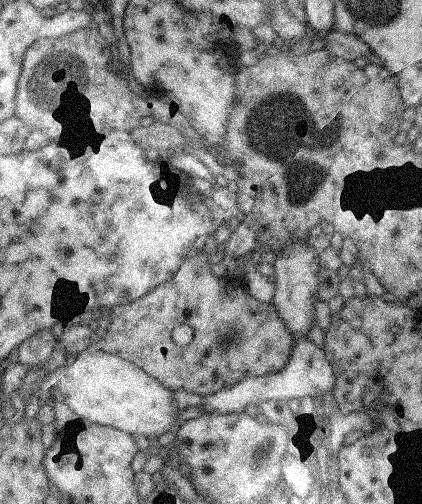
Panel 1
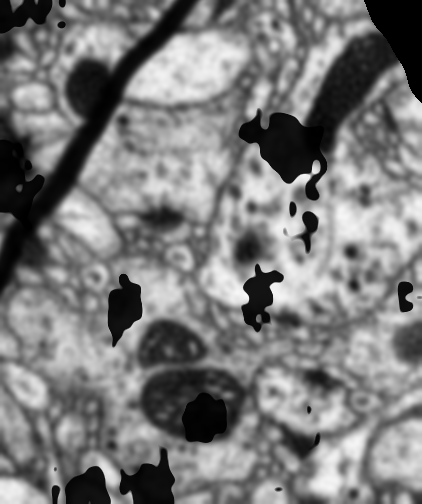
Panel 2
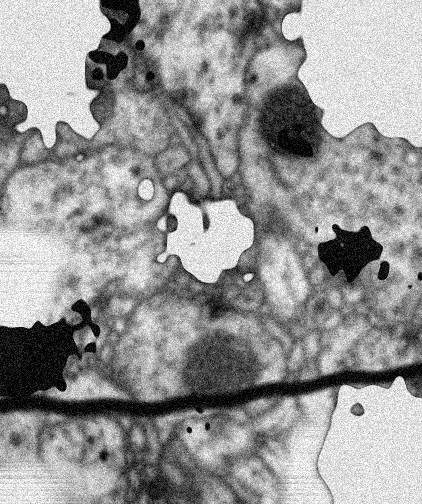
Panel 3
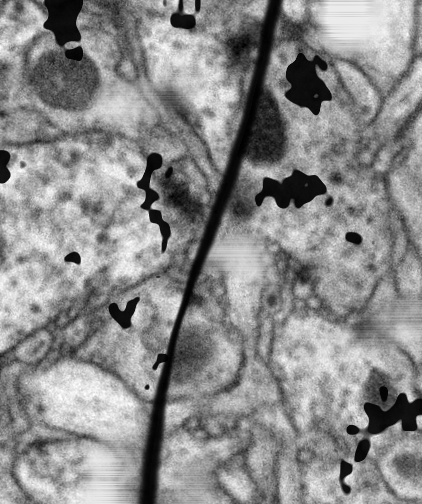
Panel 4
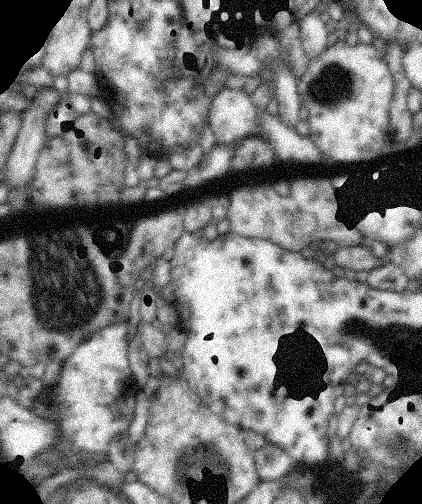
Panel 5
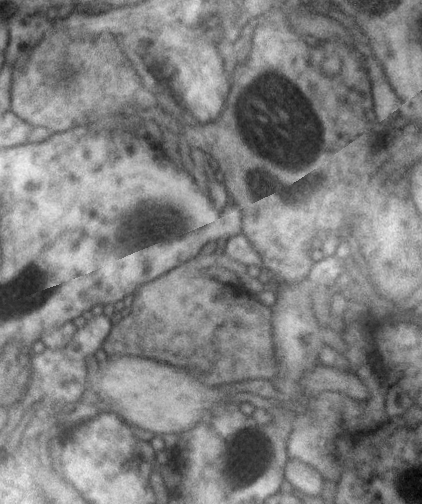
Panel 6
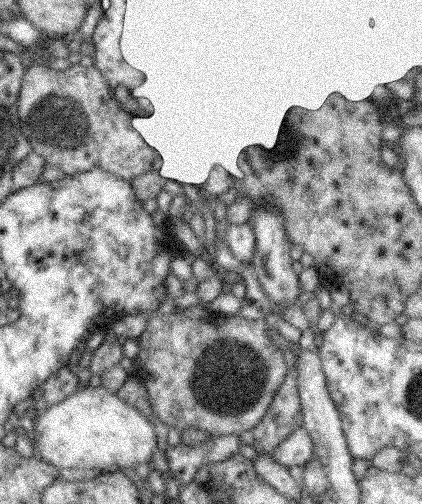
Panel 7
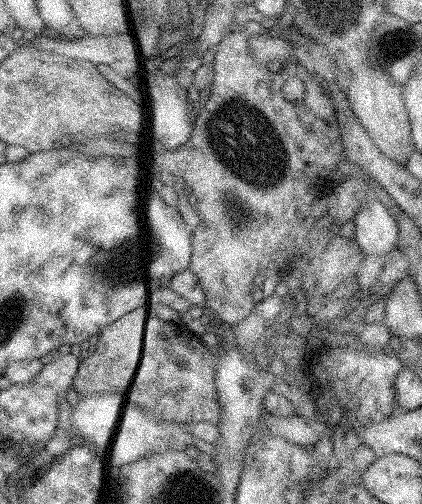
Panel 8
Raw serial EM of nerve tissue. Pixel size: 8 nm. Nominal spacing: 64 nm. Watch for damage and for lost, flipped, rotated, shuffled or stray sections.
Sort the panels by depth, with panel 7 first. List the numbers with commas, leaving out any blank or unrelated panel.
7, 3, 4, 1, 5, 2, 6, 8

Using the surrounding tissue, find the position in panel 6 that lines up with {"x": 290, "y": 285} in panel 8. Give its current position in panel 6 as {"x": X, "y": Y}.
{"x": 350, "y": 247}

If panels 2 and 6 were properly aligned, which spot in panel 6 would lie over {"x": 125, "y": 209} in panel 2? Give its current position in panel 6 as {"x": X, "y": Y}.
{"x": 256, "y": 306}

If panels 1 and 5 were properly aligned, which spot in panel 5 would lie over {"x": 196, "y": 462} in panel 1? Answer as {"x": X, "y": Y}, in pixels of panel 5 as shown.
{"x": 370, "y": 124}

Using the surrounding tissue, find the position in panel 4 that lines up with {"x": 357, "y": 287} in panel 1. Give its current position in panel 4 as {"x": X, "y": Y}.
{"x": 297, "y": 302}

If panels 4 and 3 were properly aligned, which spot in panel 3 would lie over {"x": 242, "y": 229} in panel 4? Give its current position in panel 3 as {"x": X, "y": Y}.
{"x": 279, "y": 236}

